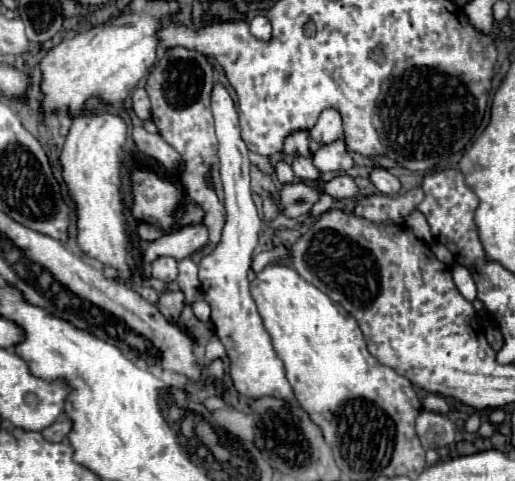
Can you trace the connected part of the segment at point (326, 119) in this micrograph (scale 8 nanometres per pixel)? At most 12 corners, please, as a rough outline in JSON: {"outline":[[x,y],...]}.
{"outline":[[335,108],[321,112],[309,130],[321,144],[335,142],[343,134],[341,114]]}

